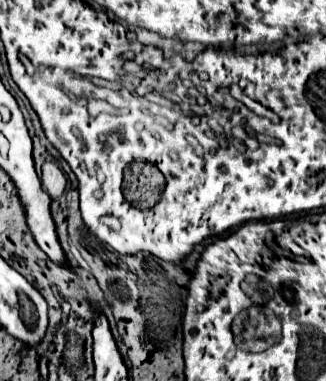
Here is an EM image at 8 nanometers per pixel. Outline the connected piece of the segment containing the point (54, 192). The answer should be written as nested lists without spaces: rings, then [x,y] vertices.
[[[44,163],[42,165],[40,179],[42,179],[42,185],[46,187],[46,191],[52,199],[62,197],[62,193],[66,191],[66,177],[54,163]]]

